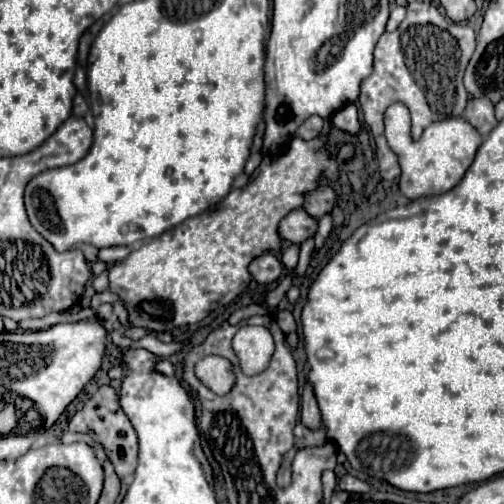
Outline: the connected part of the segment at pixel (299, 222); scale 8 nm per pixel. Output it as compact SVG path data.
M303 208L291 210L281 222L279 222L279 236L285 242L301 244L305 238L313 236L317 230L317 220L311 218Z

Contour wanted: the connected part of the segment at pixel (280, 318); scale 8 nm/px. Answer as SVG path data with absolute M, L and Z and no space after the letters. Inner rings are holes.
M281 310L281 312L277 314L277 322L279 322L279 326L281 326L283 332L293 332L293 330L297 328L295 318L293 318L293 314L291 314L289 310Z

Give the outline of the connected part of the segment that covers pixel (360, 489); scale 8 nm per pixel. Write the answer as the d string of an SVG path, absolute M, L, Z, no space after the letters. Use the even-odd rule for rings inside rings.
M345 474L345 476L339 480L339 488L345 490L345 492L357 492L357 494L369 492L369 484L367 484L367 482L363 482L363 480L355 478L355 476L349 476L349 474Z

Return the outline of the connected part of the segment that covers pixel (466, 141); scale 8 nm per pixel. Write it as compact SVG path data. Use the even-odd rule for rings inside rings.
M389 106L385 112L385 136L393 152L397 152L401 162L401 180L399 188L407 198L421 198L429 194L443 194L445 190L451 190L465 174L465 170L471 166L477 148L483 142L483 136L477 128L473 128L465 118L445 118L439 122L433 122L423 136L413 142L409 134L411 122L409 122L409 110L405 106Z

